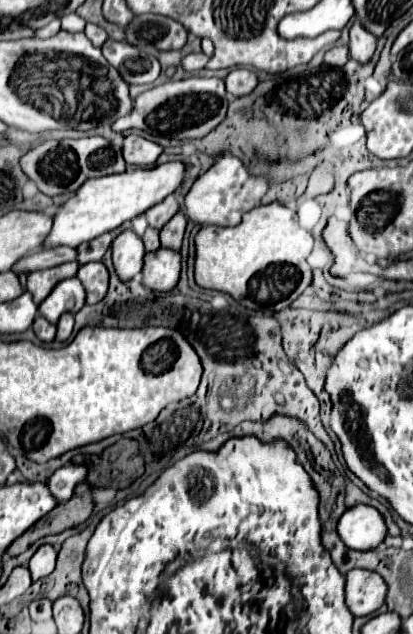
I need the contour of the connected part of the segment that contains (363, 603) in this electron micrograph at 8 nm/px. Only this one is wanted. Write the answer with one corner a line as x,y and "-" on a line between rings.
351,569
345,583
345,603
355,617
365,617
383,605
387,583
373,571

